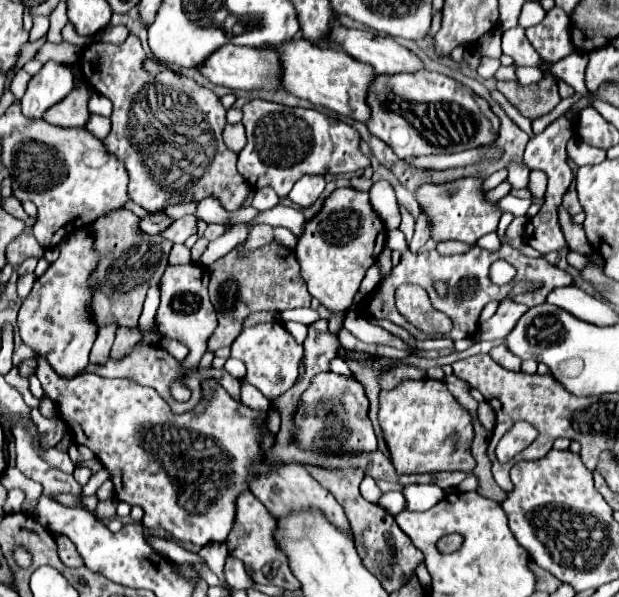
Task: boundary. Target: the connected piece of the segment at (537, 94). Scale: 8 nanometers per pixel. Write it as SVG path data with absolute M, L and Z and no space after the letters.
M546 73L538 83L522 85L516 81L498 81L496 89L508 97L510 103L514 103L522 115L536 119L540 115L550 113L558 103L560 95L558 91L558 77L552 73Z

